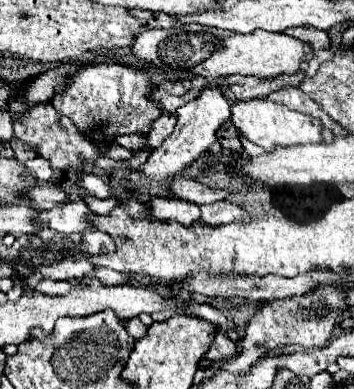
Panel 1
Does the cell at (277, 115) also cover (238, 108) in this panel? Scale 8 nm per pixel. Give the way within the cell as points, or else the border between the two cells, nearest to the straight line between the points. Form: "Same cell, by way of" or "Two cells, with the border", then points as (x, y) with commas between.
Same cell, by way of (258, 107)

